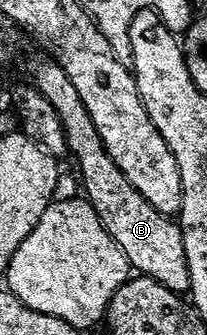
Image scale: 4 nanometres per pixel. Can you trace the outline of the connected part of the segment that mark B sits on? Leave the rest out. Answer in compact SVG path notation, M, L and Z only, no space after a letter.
M47 58L32 65L30 72L34 75L33 87L42 92L48 102L52 102L52 108L58 112L69 155L78 156L76 176L85 199L96 210L98 221L104 226L104 230L108 230L116 246L120 246L131 269L135 273L152 277L168 290L179 294L189 293L190 275L188 258L184 254L182 229L171 217L165 216L160 210L156 210L156 206L149 204L144 194L136 190L136 186L126 181L120 166L116 166L116 162L112 162L112 158L104 150L100 134L96 134L92 114L84 110L84 102L80 102L80 94L76 94L72 78L68 78L58 61Z

